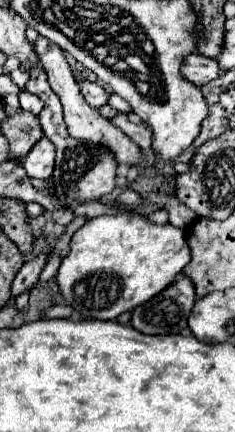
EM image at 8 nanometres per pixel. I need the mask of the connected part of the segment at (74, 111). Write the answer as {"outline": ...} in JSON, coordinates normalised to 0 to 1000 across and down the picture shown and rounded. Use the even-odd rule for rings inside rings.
{"outline":[[[166,83],[166,88],[140,97],[140,116],[149,116],[149,125],[157,125],[157,134],[166,134],[166,144],[174,144],[174,153],[183,153],[191,171],[200,171],[200,181],[209,181],[217,208],[251,222],[251,231],[260,231],[260,241],[268,241],[268,269],[277,269],[277,287],[285,287],[285,296],[294,296],[294,310],[302,310],[311,319],[370,324],[370,329],[421,329],[421,333],[472,343],[472,347],[489,352],[498,370],[523,375],[523,380],[540,380],[540,384],[591,380],[591,375],[609,370],[600,343],[574,338],[574,329],[566,329],[540,310],[523,310],[498,292],[481,292],[455,273],[438,273],[413,250],[370,245],[370,236],[362,236],[362,227],[353,227],[345,208],[336,208],[336,194],[328,194],[328,185],[319,185],[319,176],[311,176],[311,167],[302,167],[302,153],[294,153],[294,144],[285,144],[268,116],[260,116],[251,106],[234,106],[217,93],[183,88],[183,83]]]}

